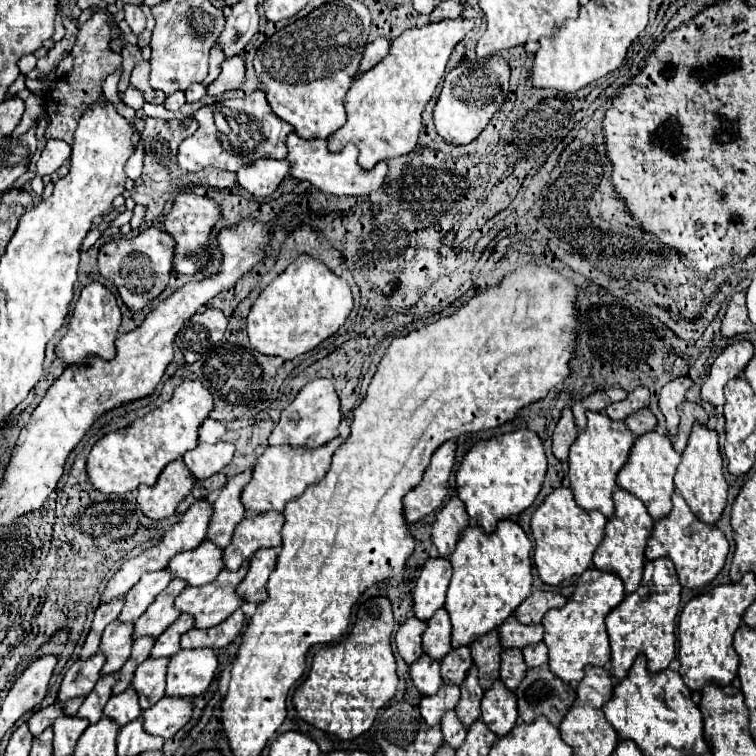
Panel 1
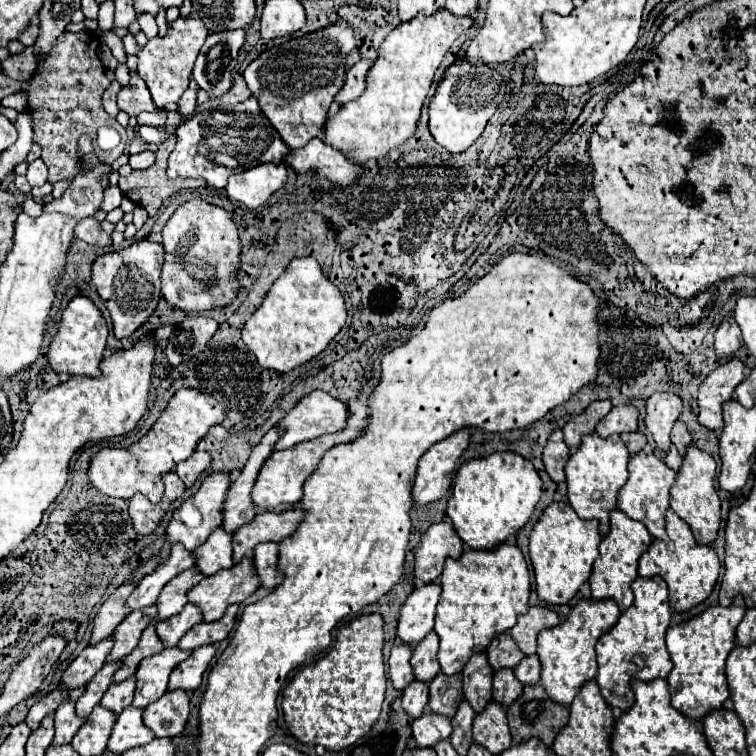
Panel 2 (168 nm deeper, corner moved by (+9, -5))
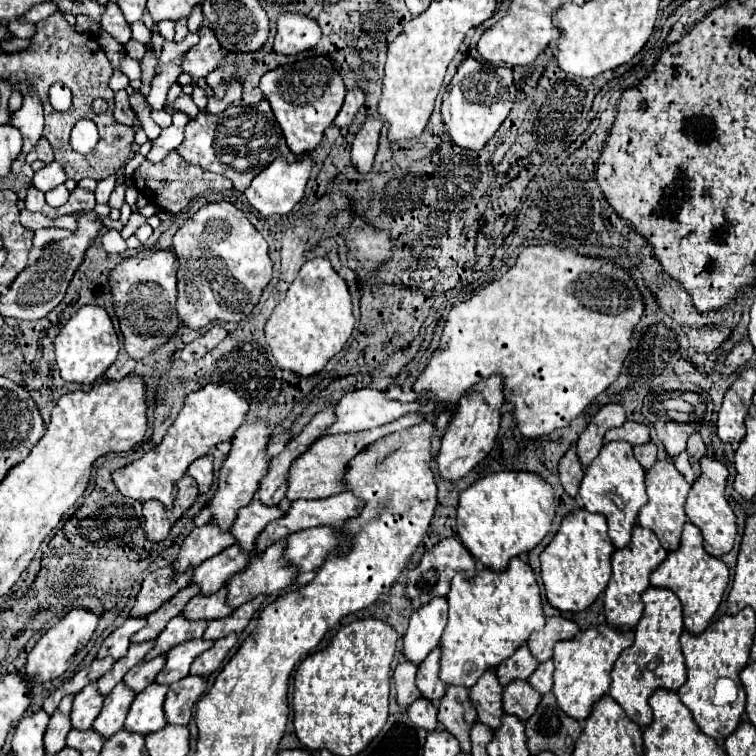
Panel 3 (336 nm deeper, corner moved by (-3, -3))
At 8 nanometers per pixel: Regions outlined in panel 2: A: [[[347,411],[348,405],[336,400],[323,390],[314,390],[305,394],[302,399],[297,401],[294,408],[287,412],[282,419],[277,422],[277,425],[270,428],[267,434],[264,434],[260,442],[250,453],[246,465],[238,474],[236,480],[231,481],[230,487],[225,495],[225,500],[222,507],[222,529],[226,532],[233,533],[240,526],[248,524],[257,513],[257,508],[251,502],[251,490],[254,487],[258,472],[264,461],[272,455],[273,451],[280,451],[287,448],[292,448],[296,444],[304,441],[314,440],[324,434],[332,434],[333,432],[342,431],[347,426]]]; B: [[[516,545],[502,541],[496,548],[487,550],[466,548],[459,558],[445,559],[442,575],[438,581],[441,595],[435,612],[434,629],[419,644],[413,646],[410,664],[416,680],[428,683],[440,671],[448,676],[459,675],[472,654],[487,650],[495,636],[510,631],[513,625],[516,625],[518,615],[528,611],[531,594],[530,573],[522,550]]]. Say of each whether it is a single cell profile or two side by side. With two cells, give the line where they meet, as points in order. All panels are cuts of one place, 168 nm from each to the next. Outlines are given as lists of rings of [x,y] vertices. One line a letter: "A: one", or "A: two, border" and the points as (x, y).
A: two, border (276, 425), (280, 430), (280, 434), (273, 444), (273, 450)
B: two, border (432, 631), (438, 639), (436, 659), (441, 670)

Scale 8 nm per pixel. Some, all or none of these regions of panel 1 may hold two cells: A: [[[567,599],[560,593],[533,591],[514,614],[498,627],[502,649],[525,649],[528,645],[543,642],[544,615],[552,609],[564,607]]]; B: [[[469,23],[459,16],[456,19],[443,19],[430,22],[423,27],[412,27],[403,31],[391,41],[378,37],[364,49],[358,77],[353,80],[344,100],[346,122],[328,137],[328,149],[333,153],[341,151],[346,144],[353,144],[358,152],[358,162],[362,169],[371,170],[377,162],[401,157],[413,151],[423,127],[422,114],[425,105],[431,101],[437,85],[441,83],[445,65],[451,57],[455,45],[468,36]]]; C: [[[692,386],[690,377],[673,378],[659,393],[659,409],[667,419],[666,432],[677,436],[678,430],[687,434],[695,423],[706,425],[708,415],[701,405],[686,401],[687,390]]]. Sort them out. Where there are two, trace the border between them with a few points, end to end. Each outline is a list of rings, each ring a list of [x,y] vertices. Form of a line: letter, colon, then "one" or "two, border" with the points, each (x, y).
A: two, border (514, 614), (524, 624), (541, 624)
B: two, border (390, 41), (388, 52), (383, 58), (358, 76)
C: two, border (685, 400), (677, 406), (679, 428)

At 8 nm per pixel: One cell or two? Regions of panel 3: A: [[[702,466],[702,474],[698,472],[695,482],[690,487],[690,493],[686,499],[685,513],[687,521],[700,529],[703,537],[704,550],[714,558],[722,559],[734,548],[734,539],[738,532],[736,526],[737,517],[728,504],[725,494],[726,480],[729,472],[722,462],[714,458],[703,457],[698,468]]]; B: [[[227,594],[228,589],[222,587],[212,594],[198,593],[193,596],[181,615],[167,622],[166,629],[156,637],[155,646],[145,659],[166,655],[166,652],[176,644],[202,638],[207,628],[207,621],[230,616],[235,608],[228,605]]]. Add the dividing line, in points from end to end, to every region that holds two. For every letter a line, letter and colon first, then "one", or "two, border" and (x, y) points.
A: one
B: two, border (180, 615), (193, 620), (206, 621)

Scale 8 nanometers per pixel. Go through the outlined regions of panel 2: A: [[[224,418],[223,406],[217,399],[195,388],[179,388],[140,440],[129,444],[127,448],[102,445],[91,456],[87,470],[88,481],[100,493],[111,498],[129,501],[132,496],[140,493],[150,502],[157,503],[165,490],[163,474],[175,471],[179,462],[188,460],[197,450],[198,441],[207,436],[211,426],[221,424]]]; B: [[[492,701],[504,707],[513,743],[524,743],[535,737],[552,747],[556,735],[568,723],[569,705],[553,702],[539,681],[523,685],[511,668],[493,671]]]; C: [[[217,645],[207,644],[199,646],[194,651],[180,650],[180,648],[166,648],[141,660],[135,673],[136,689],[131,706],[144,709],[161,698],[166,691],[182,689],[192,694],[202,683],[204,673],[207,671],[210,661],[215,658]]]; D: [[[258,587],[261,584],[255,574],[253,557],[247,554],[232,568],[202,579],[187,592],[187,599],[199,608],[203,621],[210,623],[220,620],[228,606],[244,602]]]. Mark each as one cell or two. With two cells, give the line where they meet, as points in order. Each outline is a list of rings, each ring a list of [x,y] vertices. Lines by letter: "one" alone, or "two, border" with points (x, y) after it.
A: one
B: two, border (524, 685), (519, 694), (504, 708)
C: two, border (191, 651), (189, 656), (169, 674), (167, 679), (168, 690)
D: one

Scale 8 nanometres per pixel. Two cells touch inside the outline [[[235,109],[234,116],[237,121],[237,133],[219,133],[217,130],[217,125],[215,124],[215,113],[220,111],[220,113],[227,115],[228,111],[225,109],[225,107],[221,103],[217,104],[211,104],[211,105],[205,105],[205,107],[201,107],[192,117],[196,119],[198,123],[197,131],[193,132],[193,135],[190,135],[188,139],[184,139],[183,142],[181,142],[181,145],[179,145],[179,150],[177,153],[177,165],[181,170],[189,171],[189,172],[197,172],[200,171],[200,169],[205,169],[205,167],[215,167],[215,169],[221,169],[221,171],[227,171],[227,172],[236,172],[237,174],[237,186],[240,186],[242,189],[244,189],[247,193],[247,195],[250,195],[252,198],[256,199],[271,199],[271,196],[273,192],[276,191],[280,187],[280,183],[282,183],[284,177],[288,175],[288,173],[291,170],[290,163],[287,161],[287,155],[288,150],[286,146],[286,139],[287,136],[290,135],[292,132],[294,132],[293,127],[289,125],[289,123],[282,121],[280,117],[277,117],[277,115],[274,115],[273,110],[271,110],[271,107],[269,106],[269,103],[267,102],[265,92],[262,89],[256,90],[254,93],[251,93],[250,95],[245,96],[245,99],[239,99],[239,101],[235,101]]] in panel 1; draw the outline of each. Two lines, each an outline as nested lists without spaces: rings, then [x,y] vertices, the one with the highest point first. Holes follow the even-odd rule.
[[[262,89],[256,90],[254,93],[251,93],[250,95],[245,96],[245,99],[239,99],[239,101],[235,101],[235,109],[234,116],[237,121],[237,133],[219,133],[217,130],[217,125],[215,124],[215,113],[220,111],[220,113],[227,115],[228,111],[225,109],[225,107],[221,103],[217,104],[211,104],[211,105],[205,105],[205,107],[201,107],[192,117],[196,119],[198,123],[197,131],[193,132],[193,135],[190,135],[188,139],[184,139],[183,142],[181,142],[181,145],[179,145],[179,150],[177,153],[177,165],[181,170],[189,171],[189,172],[197,172],[200,171],[200,169],[205,169],[205,167],[215,167],[215,169],[221,169],[221,171],[227,171],[227,172],[237,172],[240,167],[249,166],[250,163],[254,163],[257,159],[262,158],[269,158],[269,159],[276,159],[276,160],[283,160],[287,158],[288,150],[286,146],[286,139],[287,136],[290,135],[292,132],[294,132],[293,127],[289,125],[289,123],[282,121],[280,117],[277,117],[277,115],[274,115],[273,110],[271,110],[271,107],[269,106],[269,103],[267,102],[265,92]]]
[[[262,158],[249,166],[237,170],[237,186],[244,189],[247,195],[256,199],[271,199],[273,192],[280,187],[291,167],[286,159],[276,160]]]

